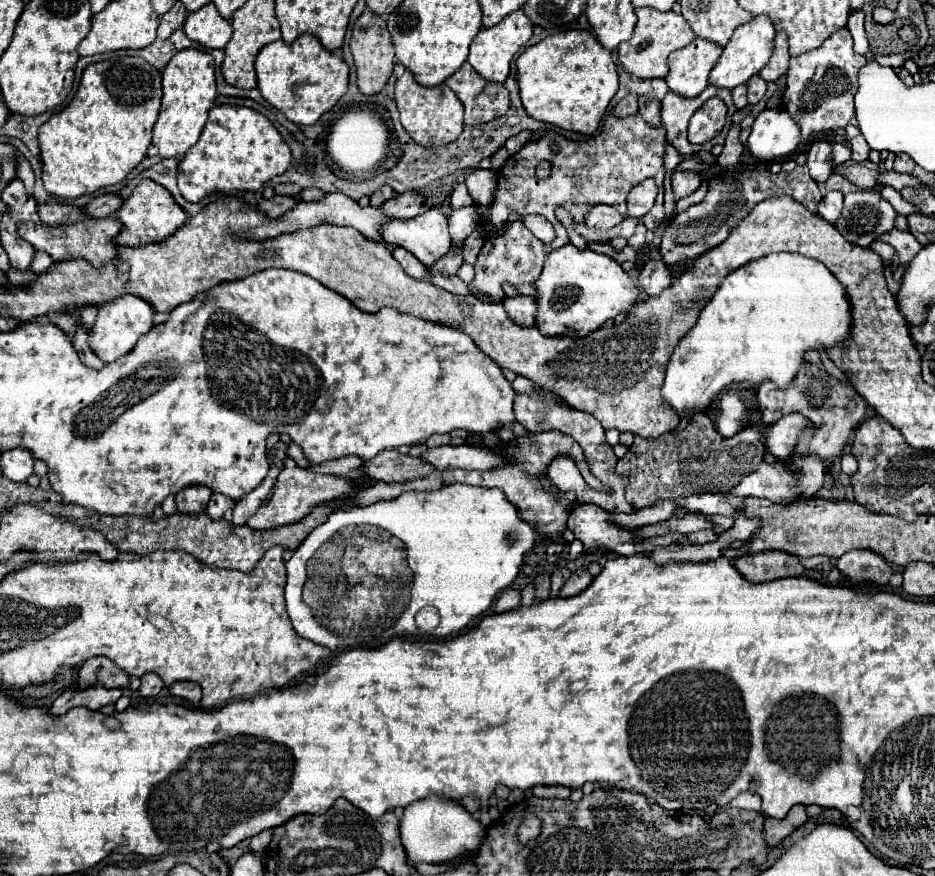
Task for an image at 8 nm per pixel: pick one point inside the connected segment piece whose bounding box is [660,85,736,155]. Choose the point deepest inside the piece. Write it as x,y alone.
676,111

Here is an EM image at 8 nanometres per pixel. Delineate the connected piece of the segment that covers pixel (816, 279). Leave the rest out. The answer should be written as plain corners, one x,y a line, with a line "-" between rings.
770,253
766,257
754,259
754,261
750,261
750,263
742,265
742,267
734,269
732,273
728,273
724,277
724,281
720,283
720,287
712,295
712,299
702,307
696,325
676,345
676,349
674,349
670,361
668,361
666,379
664,379
664,385
662,385
662,399
674,409
674,413
678,417
686,417
688,421
692,421
694,415
704,413
710,407
710,403
722,393
722,389
728,387
728,385
732,385
732,383
746,383
748,387
758,389
762,383
772,381
778,389
788,389
794,383
794,379
798,377
798,373
802,371
802,367
808,365
806,353
810,353
810,351
828,351
828,349
832,349
836,345
846,345
850,341
850,337
852,337
852,327
854,327
854,317
852,317
852,303
850,303
848,291
836,279
836,275
824,267
824,263
820,263
816,259
810,259
810,257
802,257
800,253

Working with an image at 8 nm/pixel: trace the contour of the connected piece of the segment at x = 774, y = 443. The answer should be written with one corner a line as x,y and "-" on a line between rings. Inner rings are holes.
792,413
782,417
780,421
766,427
766,449
778,459
788,459
794,453
800,435
814,433
816,425
810,423
800,413

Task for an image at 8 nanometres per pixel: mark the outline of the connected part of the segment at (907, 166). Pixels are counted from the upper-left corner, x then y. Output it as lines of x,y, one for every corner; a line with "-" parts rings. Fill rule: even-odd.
898,153
896,155
896,161
894,161
894,171
896,173
908,173
908,175
912,175
914,167
916,167
916,163
912,161
912,157
908,157
906,153

